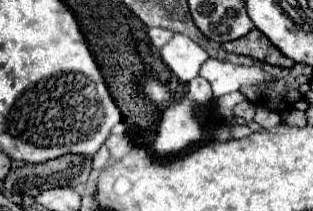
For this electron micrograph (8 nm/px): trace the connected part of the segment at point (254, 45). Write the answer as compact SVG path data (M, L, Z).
M253 28L247 36L243 38L237 38L233 42L225 42L223 48L227 52L233 52L233 54L243 54L243 56L249 56L249 58L255 58L259 62L267 62L267 64L275 64L275 66L285 66L285 68L291 68L295 62L285 58L285 54L281 54L281 50L277 50L269 38L265 38L265 34L261 34L261 30Z

